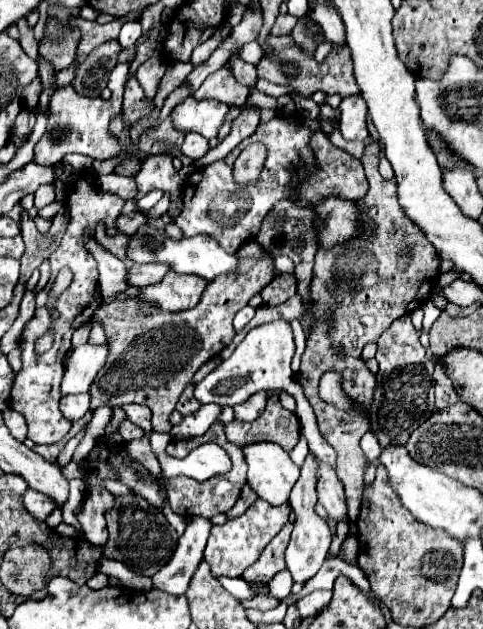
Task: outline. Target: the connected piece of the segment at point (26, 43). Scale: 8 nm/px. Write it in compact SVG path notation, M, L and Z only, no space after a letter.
M21 18L17 22L17 27L20 32L20 44L26 54L38 63L38 43L34 39L34 32L31 30L27 23L27 18Z

